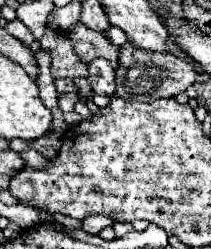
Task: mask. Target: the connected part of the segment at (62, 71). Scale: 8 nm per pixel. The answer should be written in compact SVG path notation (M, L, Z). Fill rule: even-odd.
M49 25L47 33L41 37L41 49L49 49L53 53L53 77L87 77L87 65L77 59L71 41L67 37L59 37L53 29L49 29Z

